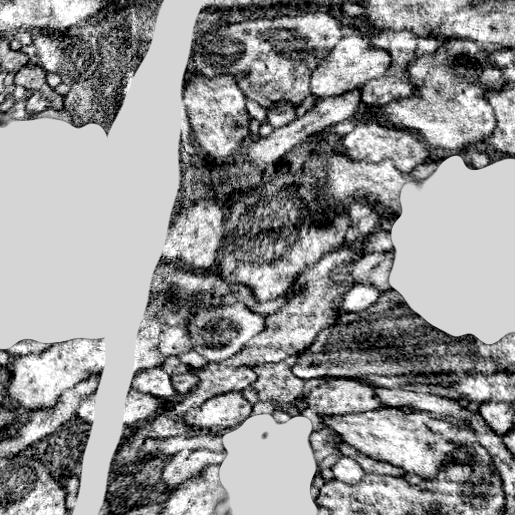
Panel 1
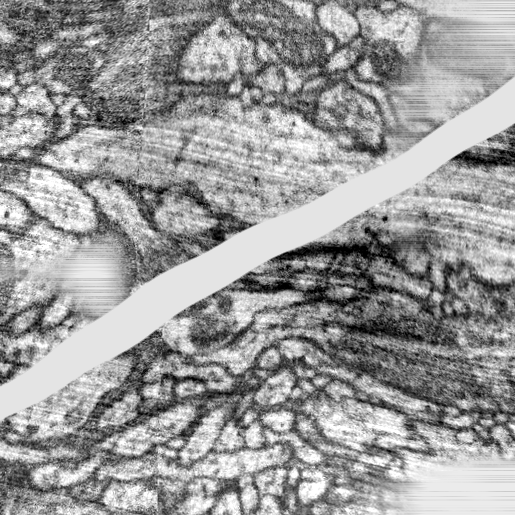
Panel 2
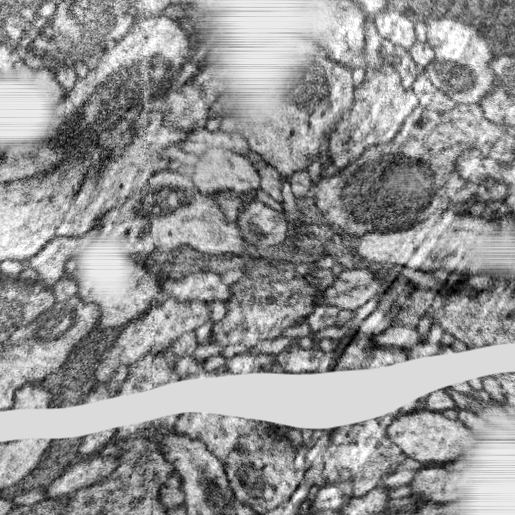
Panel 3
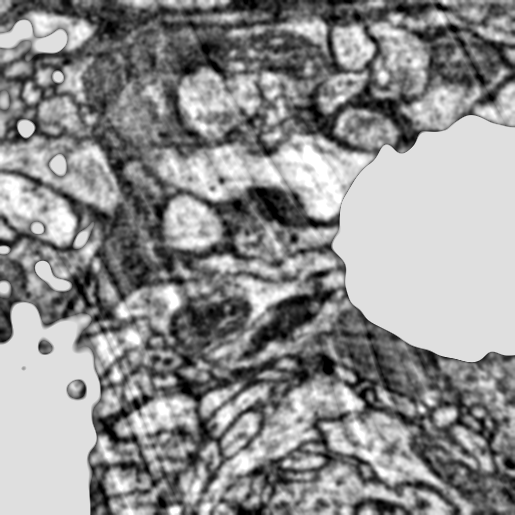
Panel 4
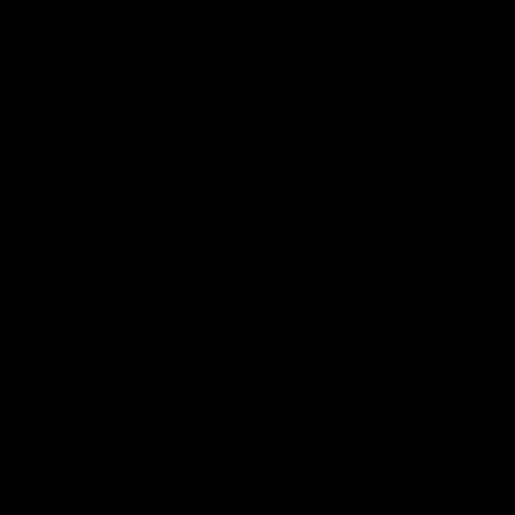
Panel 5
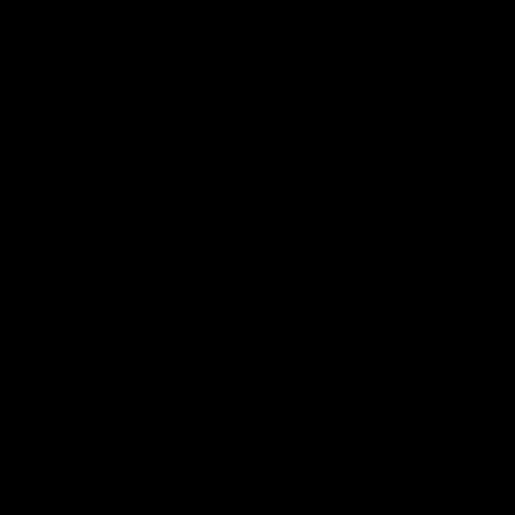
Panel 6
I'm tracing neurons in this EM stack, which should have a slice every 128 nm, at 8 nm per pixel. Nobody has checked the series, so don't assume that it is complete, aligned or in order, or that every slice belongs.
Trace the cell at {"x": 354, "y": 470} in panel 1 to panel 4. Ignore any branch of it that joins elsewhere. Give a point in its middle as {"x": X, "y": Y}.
{"x": 295, "y": 462}

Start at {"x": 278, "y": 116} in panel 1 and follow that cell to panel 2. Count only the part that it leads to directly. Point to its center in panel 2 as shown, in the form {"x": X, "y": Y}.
{"x": 271, "y": 80}

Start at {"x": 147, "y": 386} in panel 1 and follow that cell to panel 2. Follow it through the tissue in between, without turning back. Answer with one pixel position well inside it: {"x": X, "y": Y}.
{"x": 158, "y": 395}

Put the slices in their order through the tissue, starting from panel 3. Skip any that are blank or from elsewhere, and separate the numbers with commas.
3, 2, 4, 1

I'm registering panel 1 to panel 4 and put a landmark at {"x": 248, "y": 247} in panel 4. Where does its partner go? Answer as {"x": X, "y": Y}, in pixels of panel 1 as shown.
{"x": 249, "y": 267}

